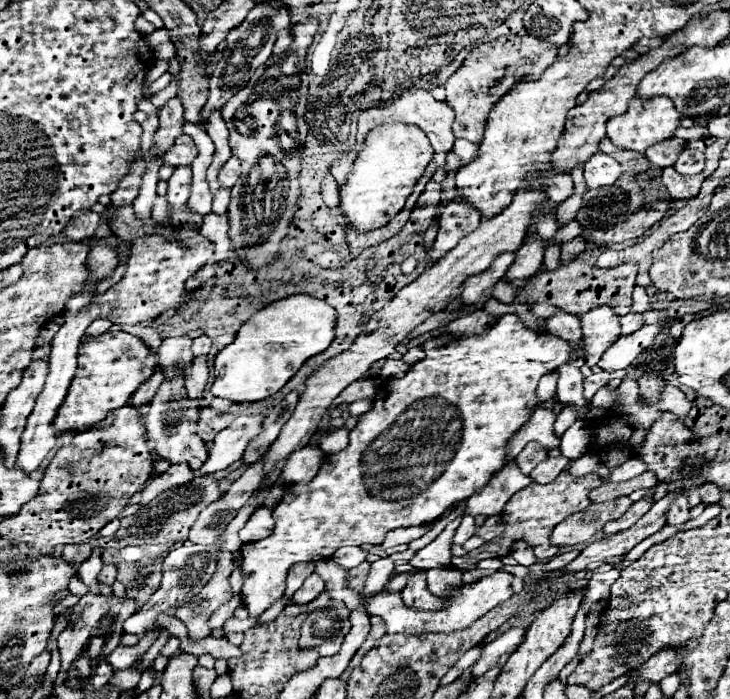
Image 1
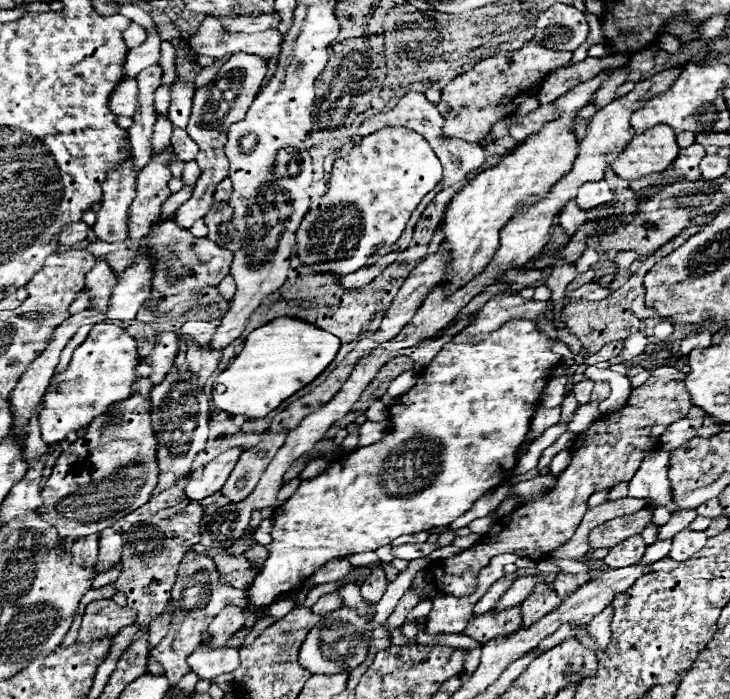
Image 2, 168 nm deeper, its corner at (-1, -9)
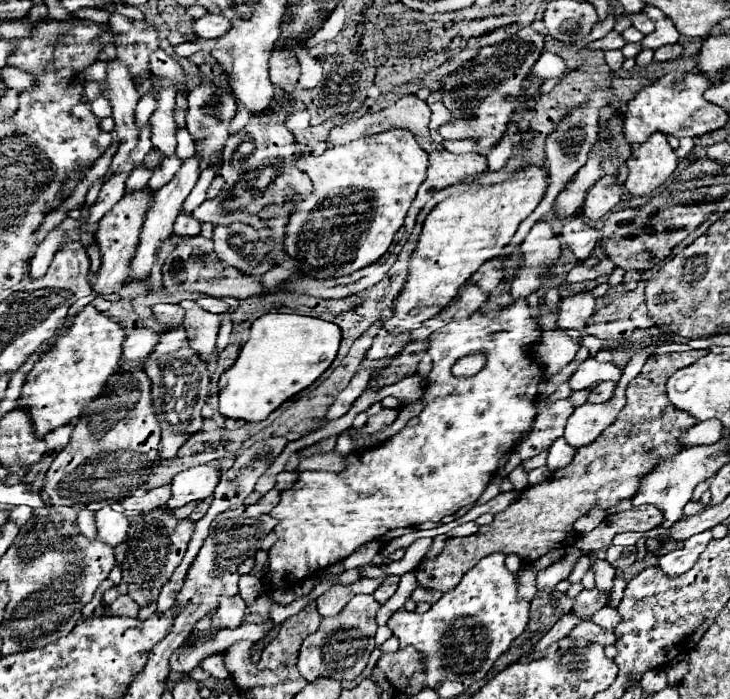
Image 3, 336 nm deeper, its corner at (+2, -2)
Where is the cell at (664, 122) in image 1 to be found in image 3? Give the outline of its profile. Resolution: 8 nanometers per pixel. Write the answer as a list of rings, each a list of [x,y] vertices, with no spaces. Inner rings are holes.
[[[651,135],[649,141],[635,147],[633,155],[627,159],[629,177],[625,189],[633,197],[651,195],[661,187],[677,167],[677,155],[669,147],[665,135]]]

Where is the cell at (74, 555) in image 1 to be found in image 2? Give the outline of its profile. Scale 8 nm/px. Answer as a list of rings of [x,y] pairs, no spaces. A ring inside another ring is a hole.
[[[90,534],[90,536],[84,536],[84,538],[78,538],[72,546],[72,554],[86,554],[90,558],[78,558],[78,562],[82,564],[88,564],[92,566],[96,562],[96,556],[98,556],[98,534]]]

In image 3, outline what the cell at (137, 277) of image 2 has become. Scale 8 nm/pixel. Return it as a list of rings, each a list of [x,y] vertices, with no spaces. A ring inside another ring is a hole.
[[[195,153],[191,159],[187,159],[187,161],[181,165],[181,169],[175,173],[175,177],[173,177],[165,187],[161,187],[159,191],[155,191],[155,201],[153,201],[151,211],[147,213],[147,221],[145,221],[145,225],[143,225],[141,241],[139,241],[139,247],[137,247],[137,255],[135,255],[135,259],[131,261],[131,265],[129,265],[133,273],[151,271],[151,267],[153,267],[153,263],[155,263],[155,259],[157,259],[157,247],[171,235],[173,223],[175,223],[175,219],[177,219],[179,211],[181,211],[181,205],[183,205],[183,201],[189,197],[191,189],[195,187],[197,179],[199,179],[199,173],[201,173],[199,163],[201,163],[201,157],[199,157],[199,153]]]

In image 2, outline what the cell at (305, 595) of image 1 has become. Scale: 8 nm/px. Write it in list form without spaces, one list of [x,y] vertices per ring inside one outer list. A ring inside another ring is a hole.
[[[336,592],[324,594],[324,596],[320,596],[318,602],[312,606],[312,612],[314,612],[314,614],[328,614],[328,612],[340,608],[340,602],[342,602],[342,600],[340,600],[340,596],[338,596]]]

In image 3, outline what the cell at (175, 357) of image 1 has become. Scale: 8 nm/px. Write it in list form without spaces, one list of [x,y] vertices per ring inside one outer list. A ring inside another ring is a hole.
[[[201,297],[197,301],[197,305],[205,307],[211,313],[225,313],[225,311],[229,311],[229,305],[223,299],[217,299],[217,297]]]

